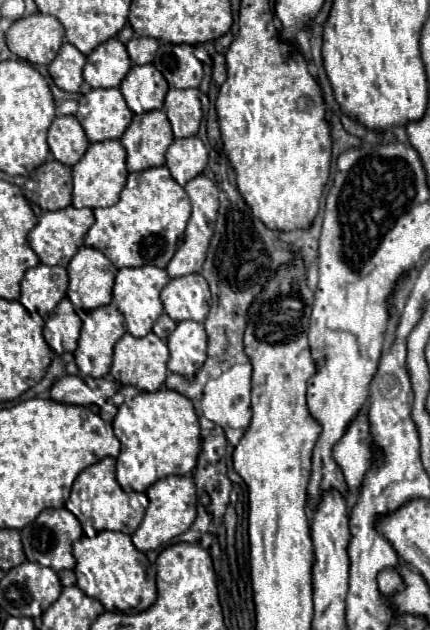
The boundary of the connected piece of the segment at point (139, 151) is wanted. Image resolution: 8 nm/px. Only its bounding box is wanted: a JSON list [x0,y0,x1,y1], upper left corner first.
[121,111,173,171]

